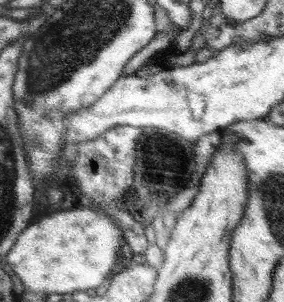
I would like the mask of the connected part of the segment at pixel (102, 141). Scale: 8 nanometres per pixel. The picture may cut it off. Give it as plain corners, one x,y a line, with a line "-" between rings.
118,126
110,131
104,132
104,135
98,136
95,140
90,140
78,144
76,148
76,158
74,160
73,177
78,190
90,198
92,206
98,207
104,214
112,216
116,220
116,226
122,230
123,238
134,253
144,254
150,245
145,236
145,227
134,219
126,209
124,202
130,192
130,186
134,182
134,164
136,164
136,142
143,130
132,126

